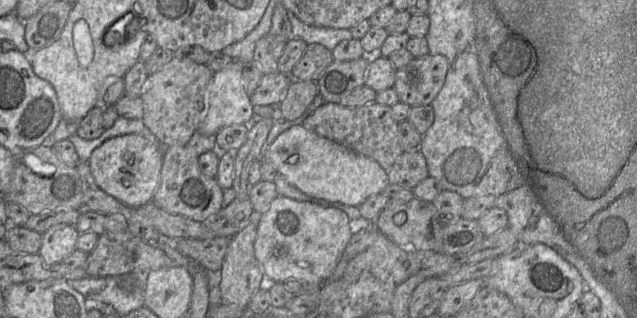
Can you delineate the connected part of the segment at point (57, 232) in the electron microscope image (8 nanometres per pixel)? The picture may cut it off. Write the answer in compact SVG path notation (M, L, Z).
M57 224L42 234L38 254L48 265L61 263L75 251L80 233L74 225Z

